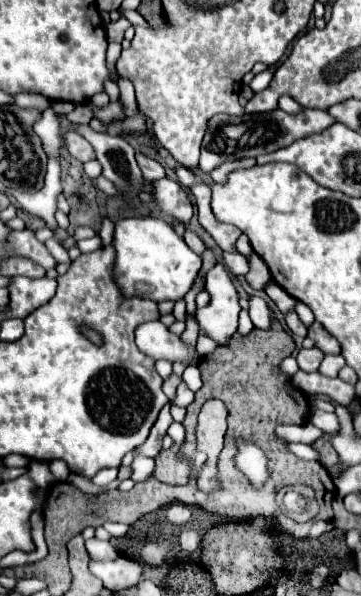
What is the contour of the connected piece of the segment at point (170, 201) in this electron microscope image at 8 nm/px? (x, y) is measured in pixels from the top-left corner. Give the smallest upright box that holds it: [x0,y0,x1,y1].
[151,178,193,224]

